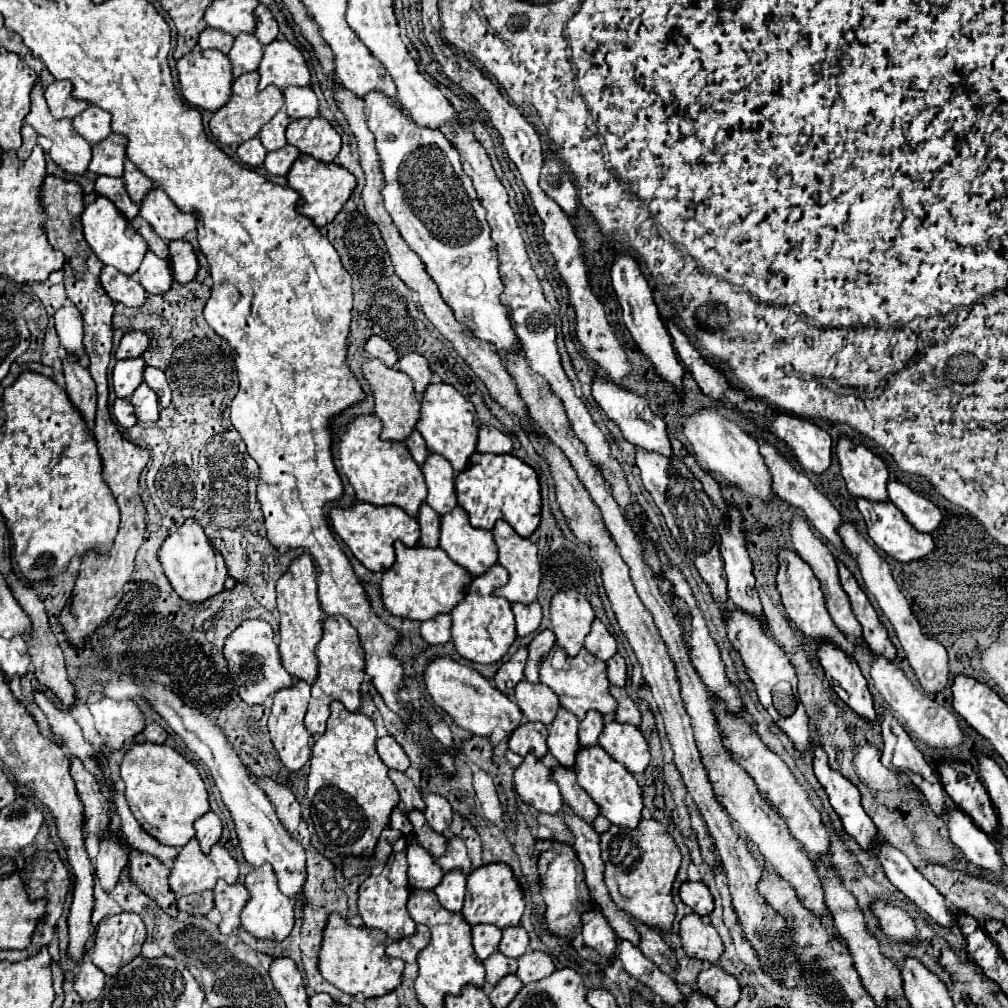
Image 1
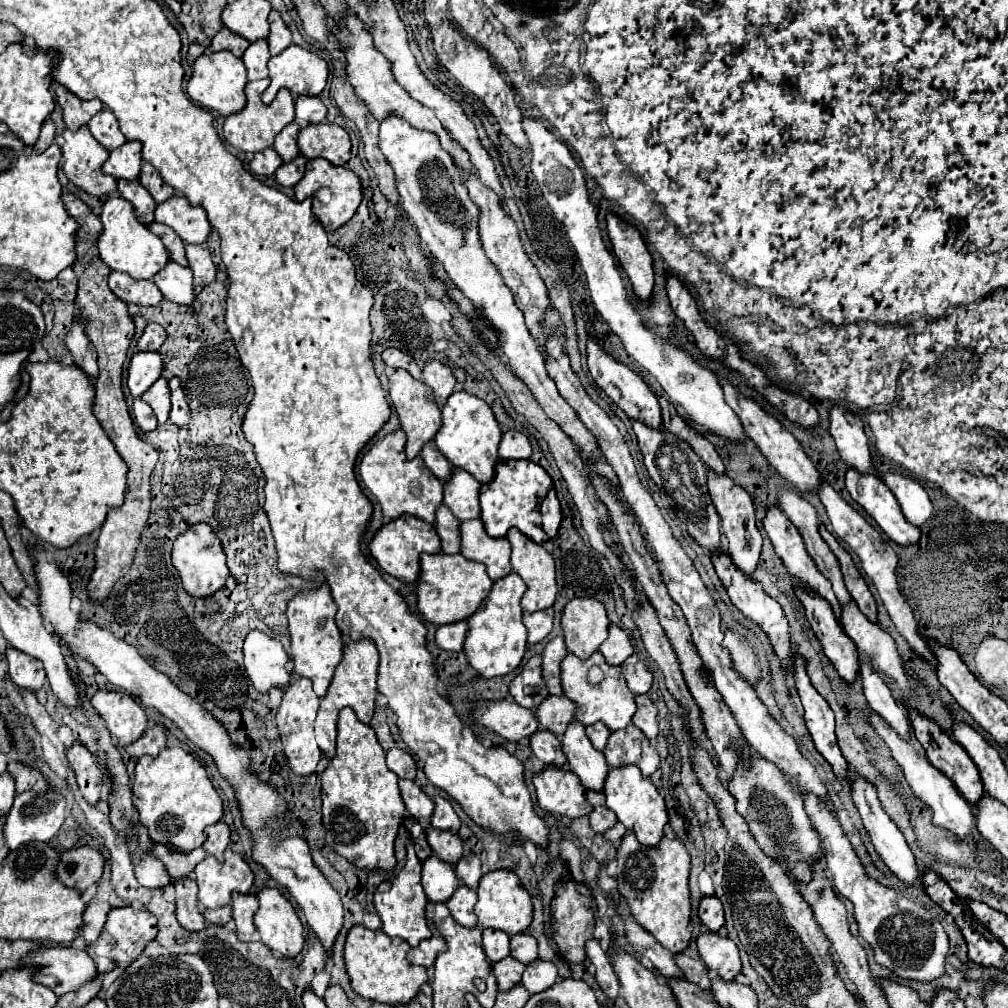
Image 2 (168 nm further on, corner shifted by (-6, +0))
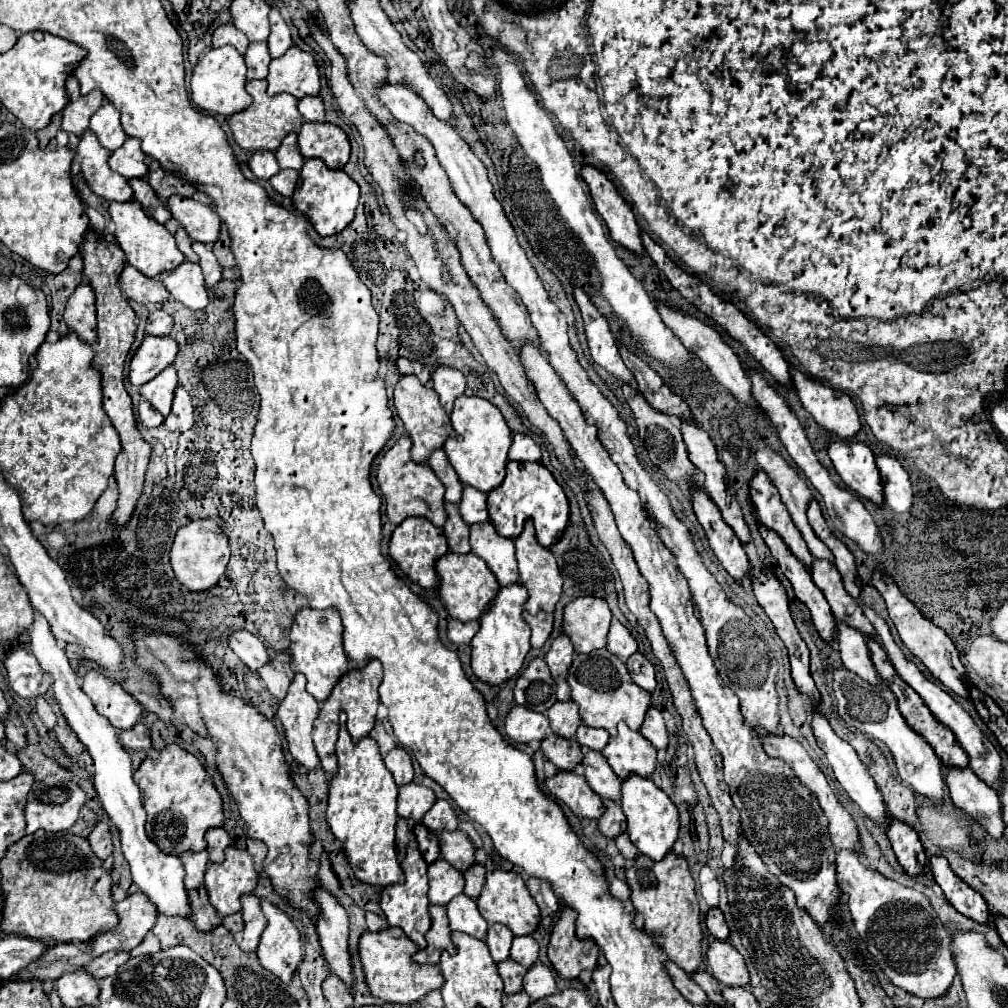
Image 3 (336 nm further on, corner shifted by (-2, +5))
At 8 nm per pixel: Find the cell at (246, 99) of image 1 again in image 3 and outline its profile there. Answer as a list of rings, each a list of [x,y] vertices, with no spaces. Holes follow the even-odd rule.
[[[259,79],[247,81],[245,89],[253,97],[253,103],[245,111],[239,111],[229,117],[229,127],[233,131],[233,139],[245,151],[257,151],[257,149],[275,151],[279,147],[281,139],[289,131],[299,131],[299,127],[303,123],[303,117],[297,111],[297,99],[291,97],[289,93],[279,93],[275,97],[269,97],[267,95],[267,81],[259,81]]]

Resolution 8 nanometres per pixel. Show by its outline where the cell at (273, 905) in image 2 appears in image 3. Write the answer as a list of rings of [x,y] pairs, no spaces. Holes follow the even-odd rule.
[[[261,899],[261,911],[267,927],[261,935],[257,957],[261,965],[281,981],[291,981],[297,963],[303,959],[303,941],[293,921],[271,901]]]

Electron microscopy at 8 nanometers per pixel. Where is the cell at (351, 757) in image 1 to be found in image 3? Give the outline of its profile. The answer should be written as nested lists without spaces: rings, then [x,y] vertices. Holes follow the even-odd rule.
[[[345,713],[339,715],[339,727],[339,739],[335,745],[339,769],[329,783],[327,825],[335,839],[343,843],[343,851],[353,867],[353,873],[361,881],[371,885],[399,883],[403,881],[403,871],[395,853],[395,823],[399,819],[397,785],[413,781],[413,761],[401,747],[391,749],[383,759],[375,739],[361,737],[359,741],[353,741],[345,727]]]

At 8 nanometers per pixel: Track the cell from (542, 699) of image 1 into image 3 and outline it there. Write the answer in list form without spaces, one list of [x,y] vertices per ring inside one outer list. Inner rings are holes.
[[[571,699],[569,701],[557,701],[547,711],[547,717],[549,717],[549,723],[551,723],[551,731],[555,735],[561,735],[561,737],[567,737],[567,739],[571,739],[575,735],[575,729],[581,725],[579,709]]]

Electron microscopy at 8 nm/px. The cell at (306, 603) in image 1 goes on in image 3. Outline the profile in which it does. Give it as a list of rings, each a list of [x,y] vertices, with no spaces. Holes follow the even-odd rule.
[[[303,607],[297,611],[293,619],[291,645],[289,645],[291,669],[307,677],[307,691],[317,701],[325,701],[333,689],[333,683],[349,669],[349,659],[343,651],[341,635],[343,635],[343,625],[341,625],[341,617],[335,611],[335,607],[331,607],[329,611],[317,611],[311,607]],[[321,619],[325,619],[323,625],[319,623]]]

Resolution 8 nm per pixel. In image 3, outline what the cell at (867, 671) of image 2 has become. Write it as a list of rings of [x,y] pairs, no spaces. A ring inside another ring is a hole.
[[[839,623],[837,625],[837,643],[839,643],[843,665],[849,671],[853,671],[855,675],[859,675],[863,681],[867,681],[869,685],[879,687],[881,679],[871,661],[867,639],[857,629],[851,629],[849,625]]]

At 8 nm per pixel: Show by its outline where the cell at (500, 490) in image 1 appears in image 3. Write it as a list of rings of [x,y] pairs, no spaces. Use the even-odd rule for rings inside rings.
[[[515,433],[513,443],[509,447],[511,461],[507,463],[507,475],[503,483],[487,495],[487,509],[489,509],[489,521],[493,523],[497,533],[511,539],[515,539],[521,533],[523,521],[531,517],[537,541],[543,547],[549,547],[563,535],[569,517],[569,503],[549,469],[545,469],[541,463],[519,463],[519,461],[539,461],[539,457],[541,457],[539,445],[529,435]]]

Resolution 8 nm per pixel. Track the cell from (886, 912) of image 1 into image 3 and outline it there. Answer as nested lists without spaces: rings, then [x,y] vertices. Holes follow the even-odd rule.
[[[839,851],[835,867],[839,889],[845,893],[853,927],[859,933],[867,955],[881,967],[893,985],[905,989],[907,993],[917,997],[943,995],[957,971],[949,949],[951,937],[929,899],[923,893],[899,885],[897,881],[883,877],[879,871],[865,867],[855,851]]]

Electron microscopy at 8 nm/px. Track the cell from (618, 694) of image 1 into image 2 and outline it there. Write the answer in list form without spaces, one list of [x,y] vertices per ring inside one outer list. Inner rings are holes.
[[[637,696],[637,712],[633,716],[633,724],[651,740],[655,742],[657,734],[659,734],[659,726],[657,726],[657,708],[653,706],[651,698],[645,696]]]

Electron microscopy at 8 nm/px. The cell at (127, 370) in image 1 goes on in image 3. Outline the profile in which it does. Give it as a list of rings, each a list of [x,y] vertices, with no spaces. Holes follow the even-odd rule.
[[[145,337],[141,347],[135,351],[129,365],[129,381],[135,387],[145,385],[165,367],[173,363],[177,355],[177,341],[171,337]]]

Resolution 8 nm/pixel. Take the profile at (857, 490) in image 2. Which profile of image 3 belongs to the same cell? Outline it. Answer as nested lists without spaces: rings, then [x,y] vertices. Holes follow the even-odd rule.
[[[835,441],[829,445],[829,457],[835,471],[853,493],[883,507],[883,481],[867,445],[857,441]]]

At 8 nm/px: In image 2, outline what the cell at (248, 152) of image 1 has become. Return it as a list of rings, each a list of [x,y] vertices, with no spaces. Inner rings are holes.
[[[265,148],[253,156],[253,160],[249,162],[249,170],[257,176],[273,176],[281,164],[283,160],[279,158],[279,154],[273,148]]]

